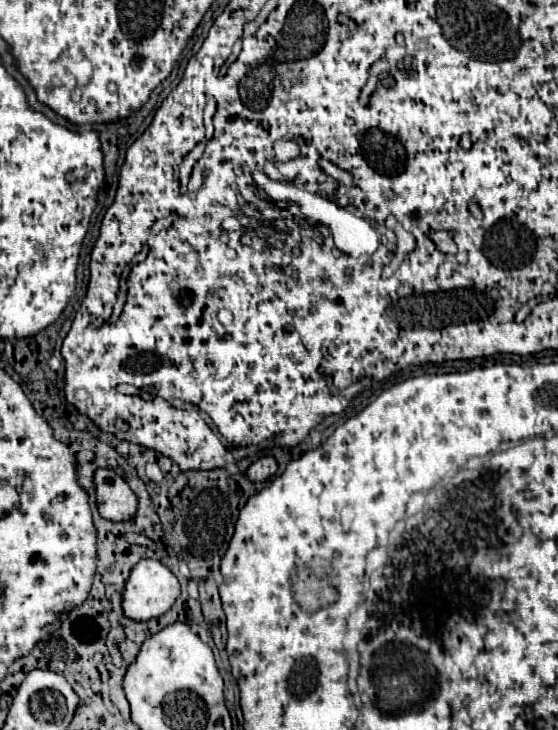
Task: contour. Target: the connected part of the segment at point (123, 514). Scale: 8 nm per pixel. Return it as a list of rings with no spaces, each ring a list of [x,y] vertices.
[[[113,469],[95,471],[97,507],[101,517],[109,521],[129,521],[137,513],[137,495],[127,481]]]

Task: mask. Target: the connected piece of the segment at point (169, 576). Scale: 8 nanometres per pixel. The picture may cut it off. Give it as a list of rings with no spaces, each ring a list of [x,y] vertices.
[[[143,559],[135,565],[135,569],[131,571],[131,575],[127,579],[127,585],[123,591],[123,611],[129,619],[149,621],[149,619],[155,619],[155,617],[161,617],[163,613],[167,613],[179,595],[181,595],[181,585],[179,585],[177,577],[171,573],[171,569],[165,567],[161,561]]]

